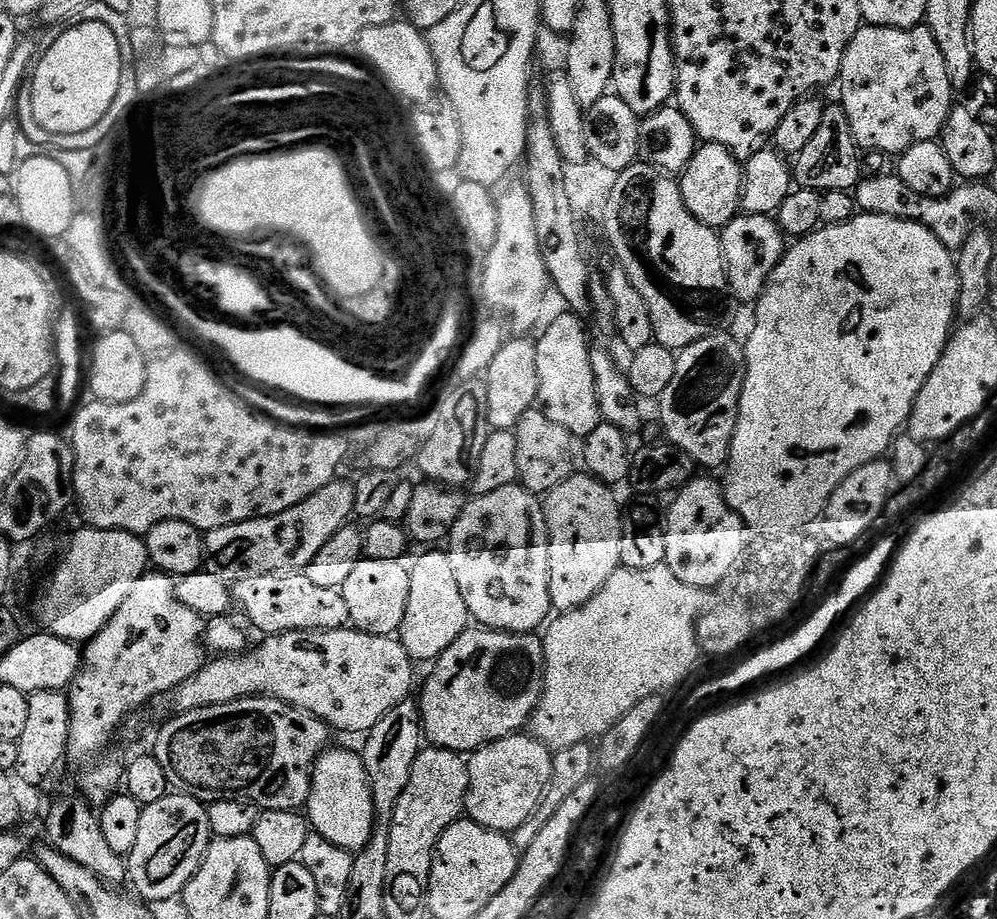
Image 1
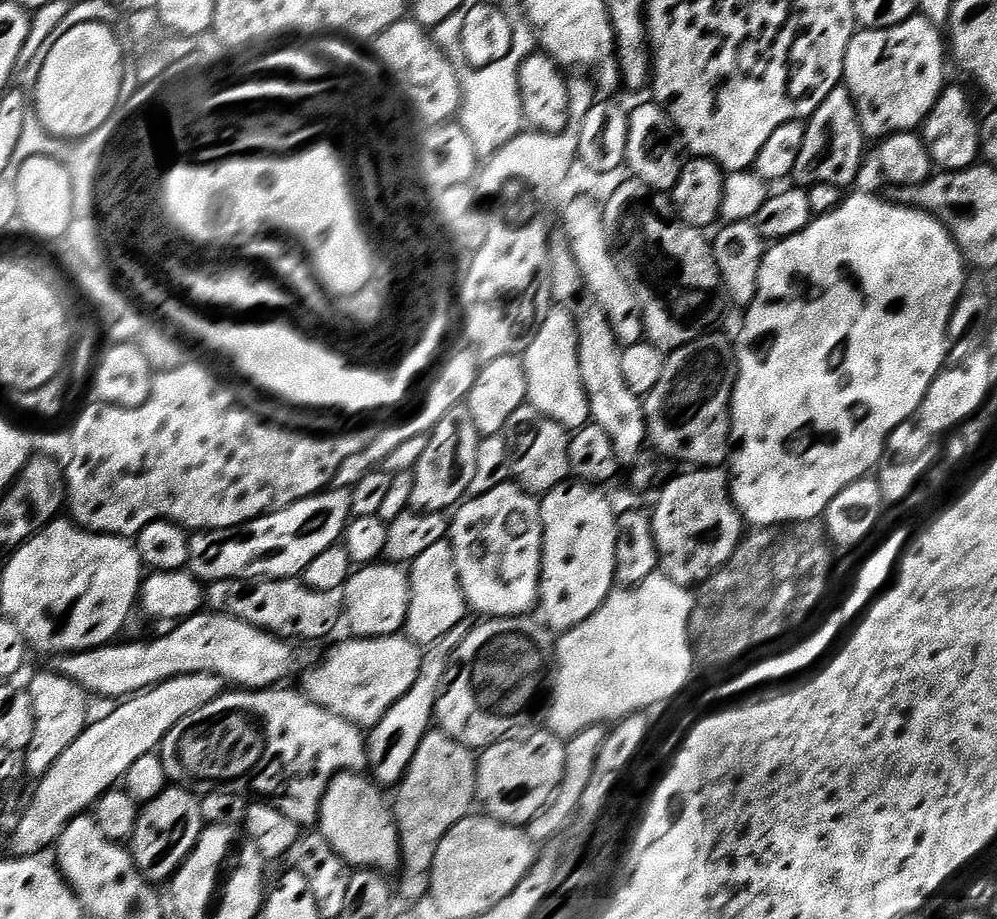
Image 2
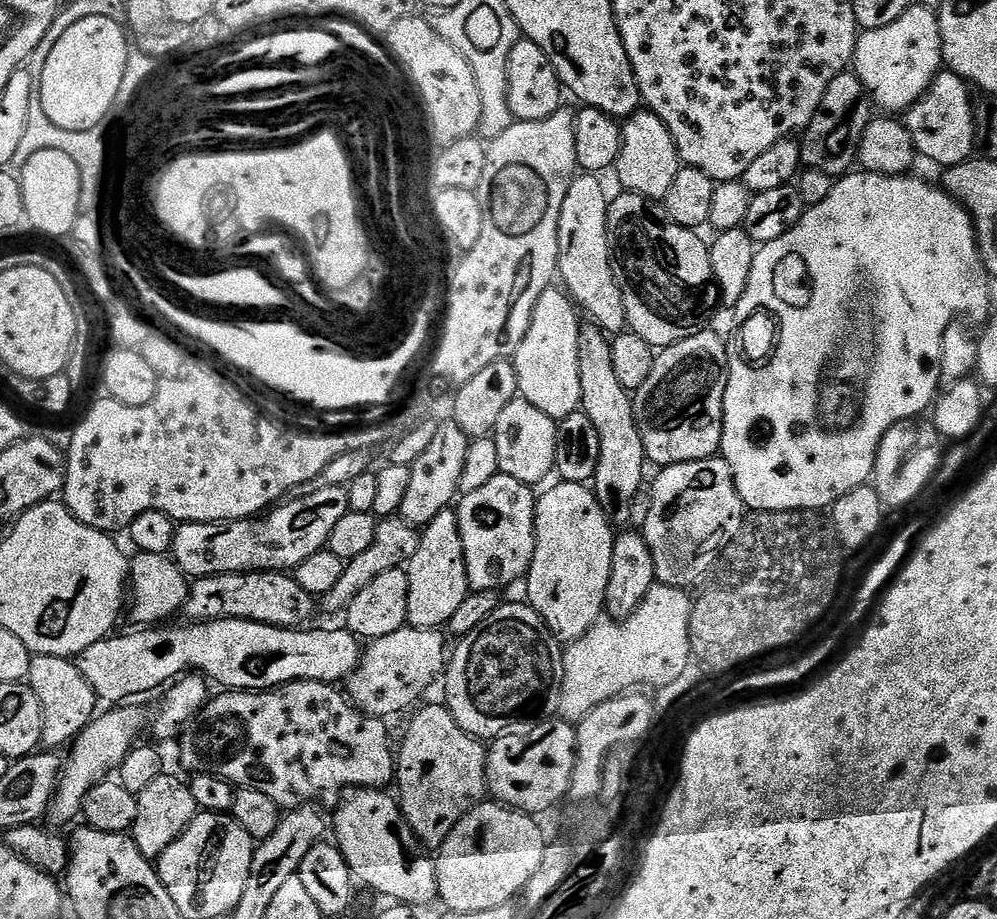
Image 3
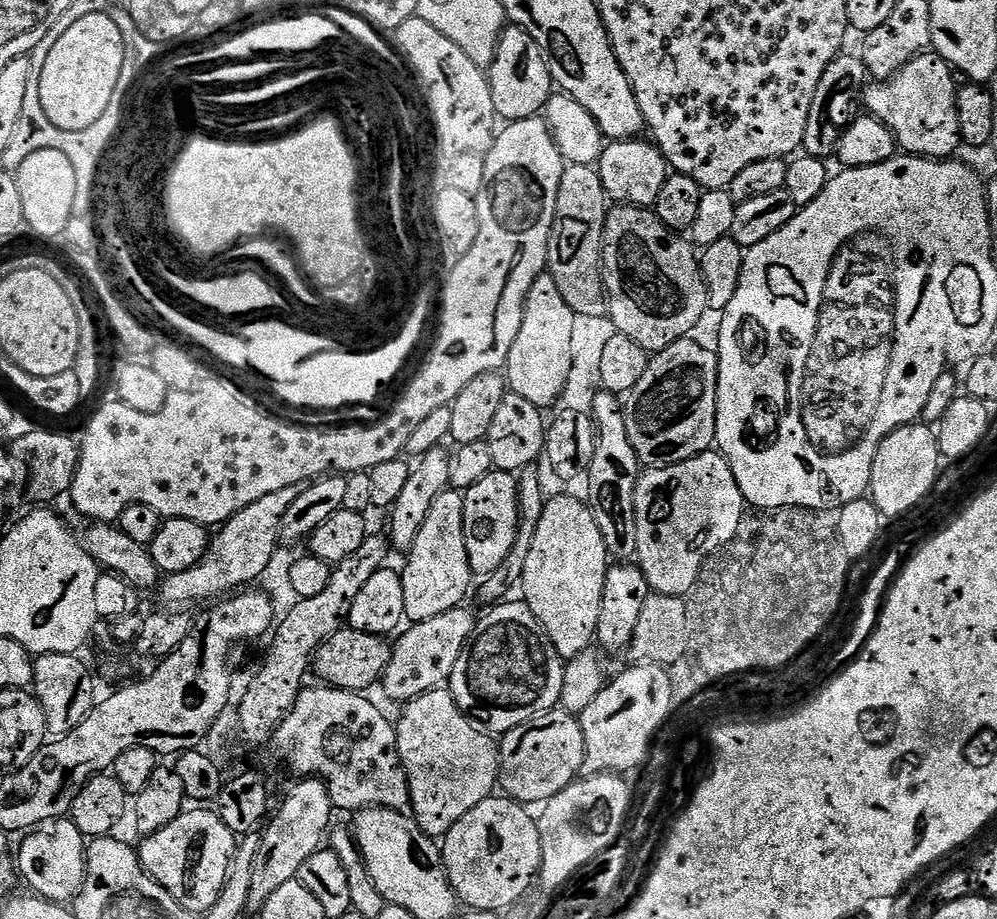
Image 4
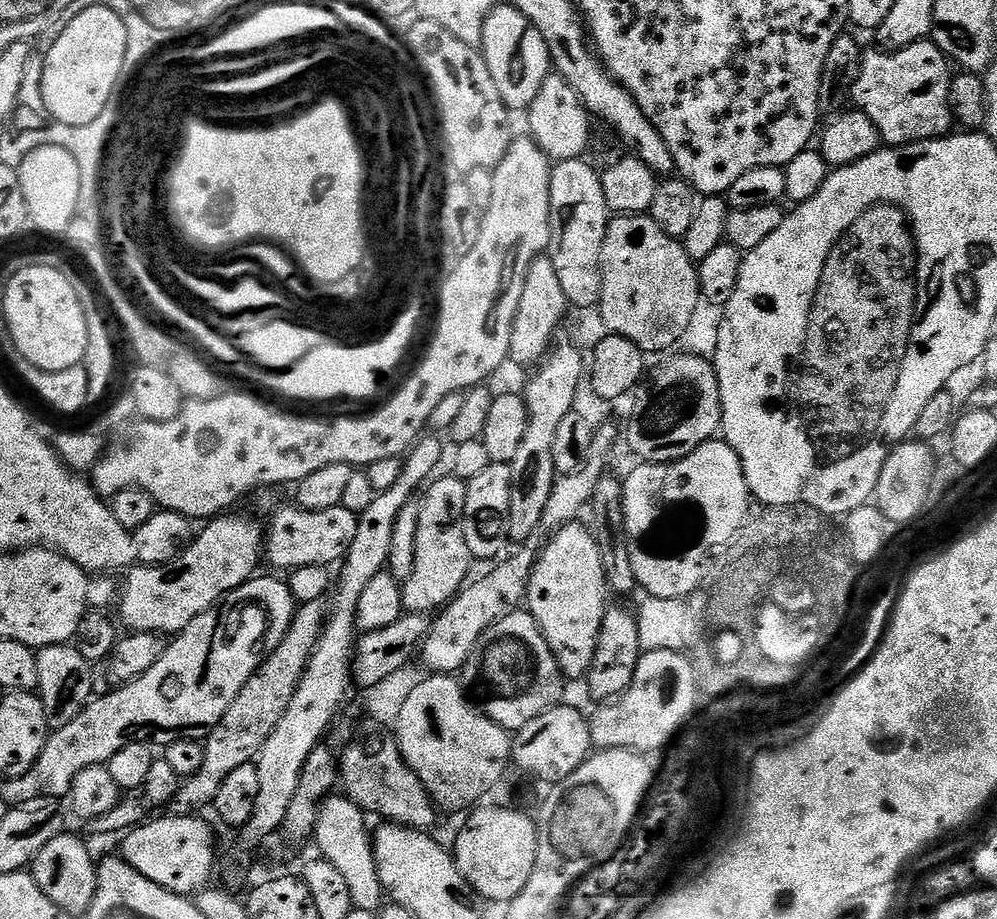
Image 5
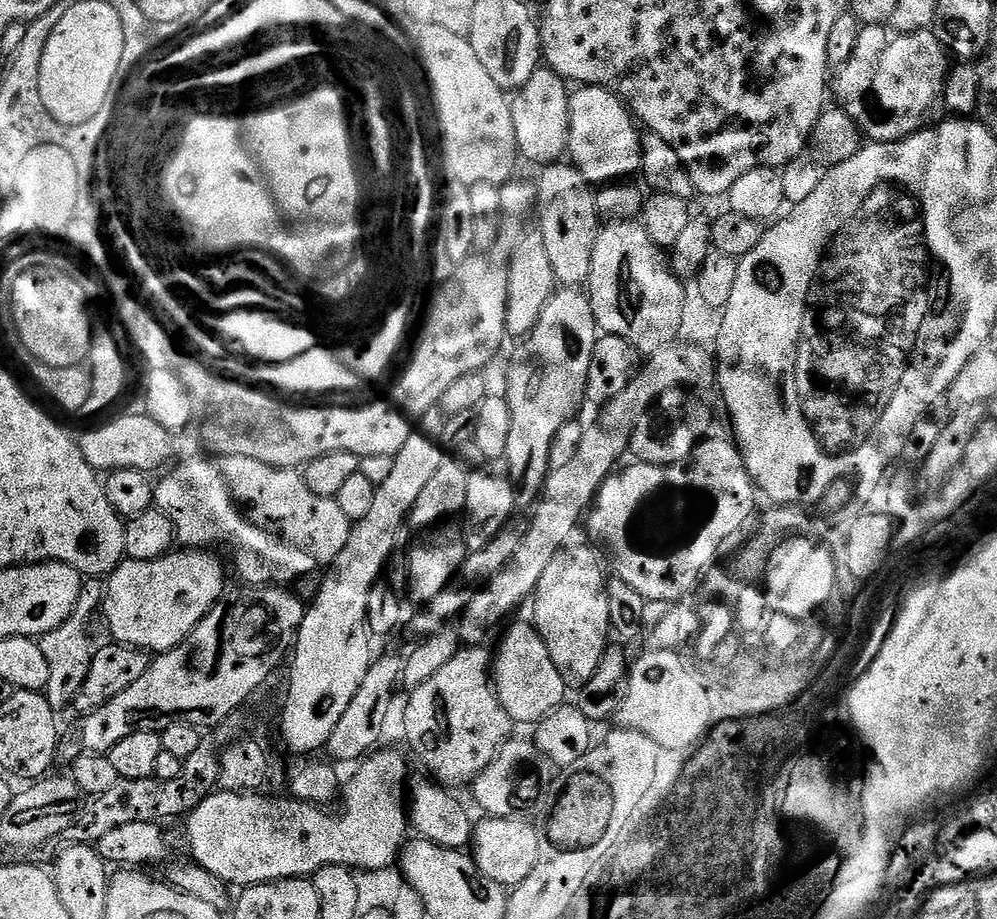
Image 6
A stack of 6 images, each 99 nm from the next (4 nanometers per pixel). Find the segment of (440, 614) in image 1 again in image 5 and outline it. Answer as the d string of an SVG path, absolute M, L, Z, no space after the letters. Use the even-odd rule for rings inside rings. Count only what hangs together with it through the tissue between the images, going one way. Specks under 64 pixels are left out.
M451 474L442 476L427 485L423 493L424 501L419 501L418 504L420 513L414 570L410 578L402 584L404 610L408 614L432 614L449 604L460 594L461 588L465 587L469 579L468 571L471 570L472 564L474 565L464 533L467 483Z

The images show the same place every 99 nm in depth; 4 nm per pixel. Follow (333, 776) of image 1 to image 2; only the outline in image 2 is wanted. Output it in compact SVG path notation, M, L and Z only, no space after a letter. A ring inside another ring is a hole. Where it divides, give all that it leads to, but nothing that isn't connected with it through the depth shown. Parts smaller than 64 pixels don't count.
M341 772L330 782L324 795L318 830L353 869L371 868L392 874L402 864L400 835L396 829L393 805L384 804L384 796L379 791L383 792L367 775Z

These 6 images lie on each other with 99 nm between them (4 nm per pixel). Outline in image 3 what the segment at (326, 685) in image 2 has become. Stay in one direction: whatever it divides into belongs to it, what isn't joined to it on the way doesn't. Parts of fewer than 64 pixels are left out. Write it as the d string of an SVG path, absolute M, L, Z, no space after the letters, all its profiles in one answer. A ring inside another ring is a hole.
M405 626L394 634L386 634L386 638L371 641L363 649L360 665L346 681L347 695L361 712L370 716L389 718L403 708L411 709L417 703L415 700L435 680L437 683L438 677L445 671L444 640L443 631Z

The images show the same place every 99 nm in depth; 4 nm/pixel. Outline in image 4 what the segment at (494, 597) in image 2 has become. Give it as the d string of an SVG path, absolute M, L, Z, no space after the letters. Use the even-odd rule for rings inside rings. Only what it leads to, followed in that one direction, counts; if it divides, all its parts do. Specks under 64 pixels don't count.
M494 470L482 478L482 482L474 482L464 492L464 533L466 534L466 554L472 567L473 573L477 577L483 578L498 570L502 562L510 554L514 546L514 538L518 534L520 525L520 511L518 510L518 486L516 485L517 477L510 472L501 472Z

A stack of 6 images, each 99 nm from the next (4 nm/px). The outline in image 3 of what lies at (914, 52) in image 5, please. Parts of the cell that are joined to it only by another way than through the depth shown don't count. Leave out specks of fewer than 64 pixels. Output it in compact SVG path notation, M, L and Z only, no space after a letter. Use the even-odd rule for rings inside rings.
M941 70L931 86L924 91L922 99L908 109L902 123L908 128L917 153L923 159L925 156L930 163L941 164L944 170L973 159L976 143L972 117L974 99L971 94L969 85L957 72Z

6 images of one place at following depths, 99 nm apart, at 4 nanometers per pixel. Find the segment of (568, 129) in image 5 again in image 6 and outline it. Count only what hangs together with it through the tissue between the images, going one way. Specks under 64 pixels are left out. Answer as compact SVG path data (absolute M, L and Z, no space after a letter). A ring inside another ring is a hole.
M541 66L530 74L530 82L516 89L511 97L512 121L516 151L535 166L555 164L567 153L568 127L570 126L569 85L560 75L547 66Z

